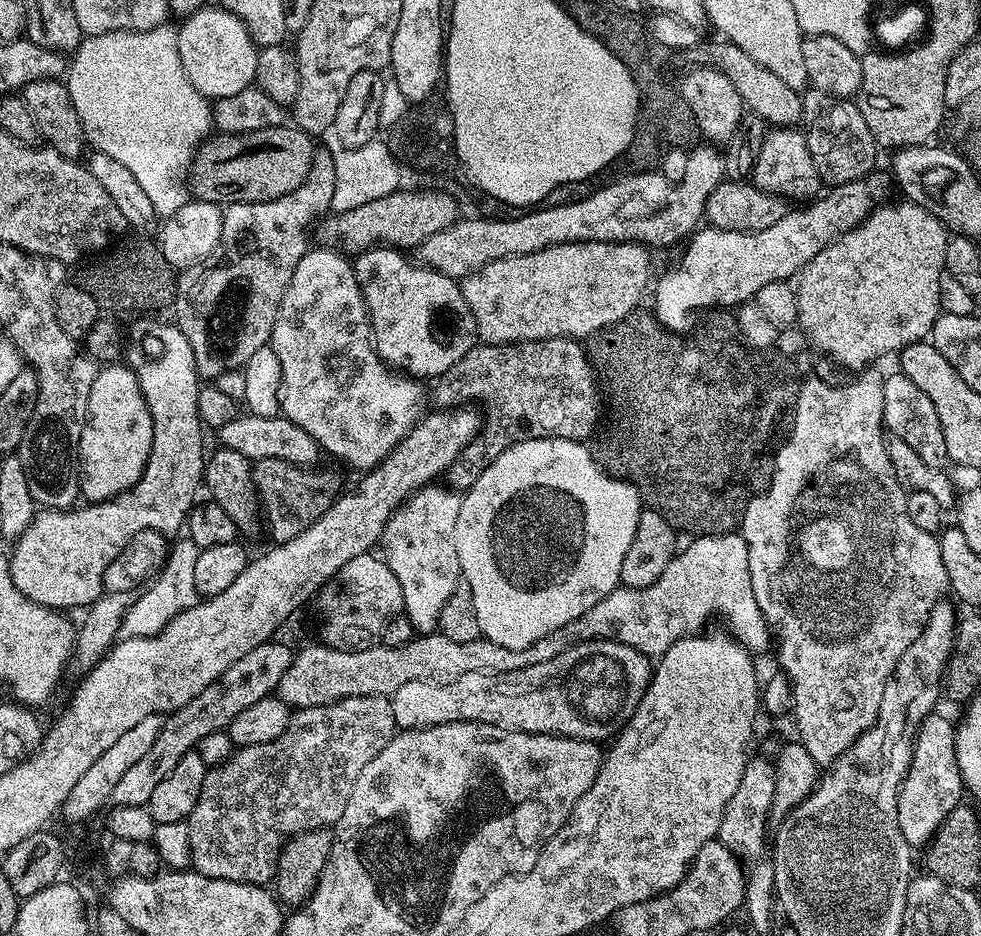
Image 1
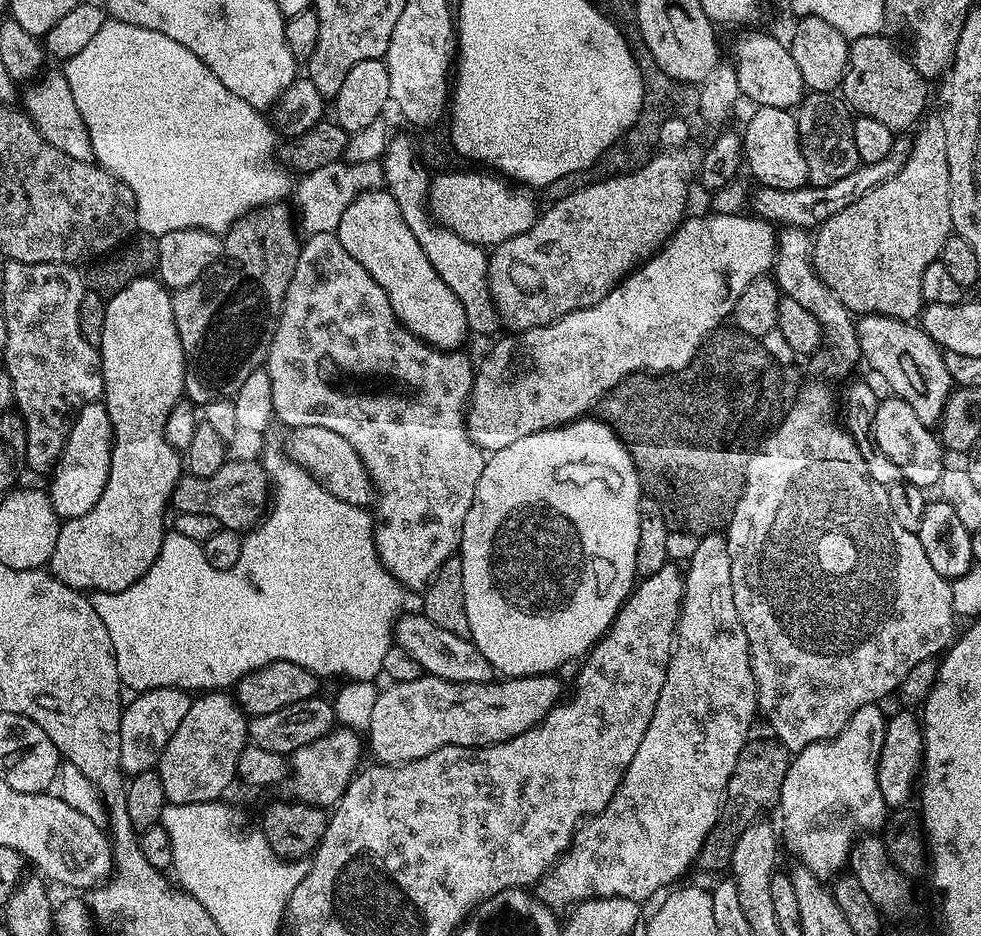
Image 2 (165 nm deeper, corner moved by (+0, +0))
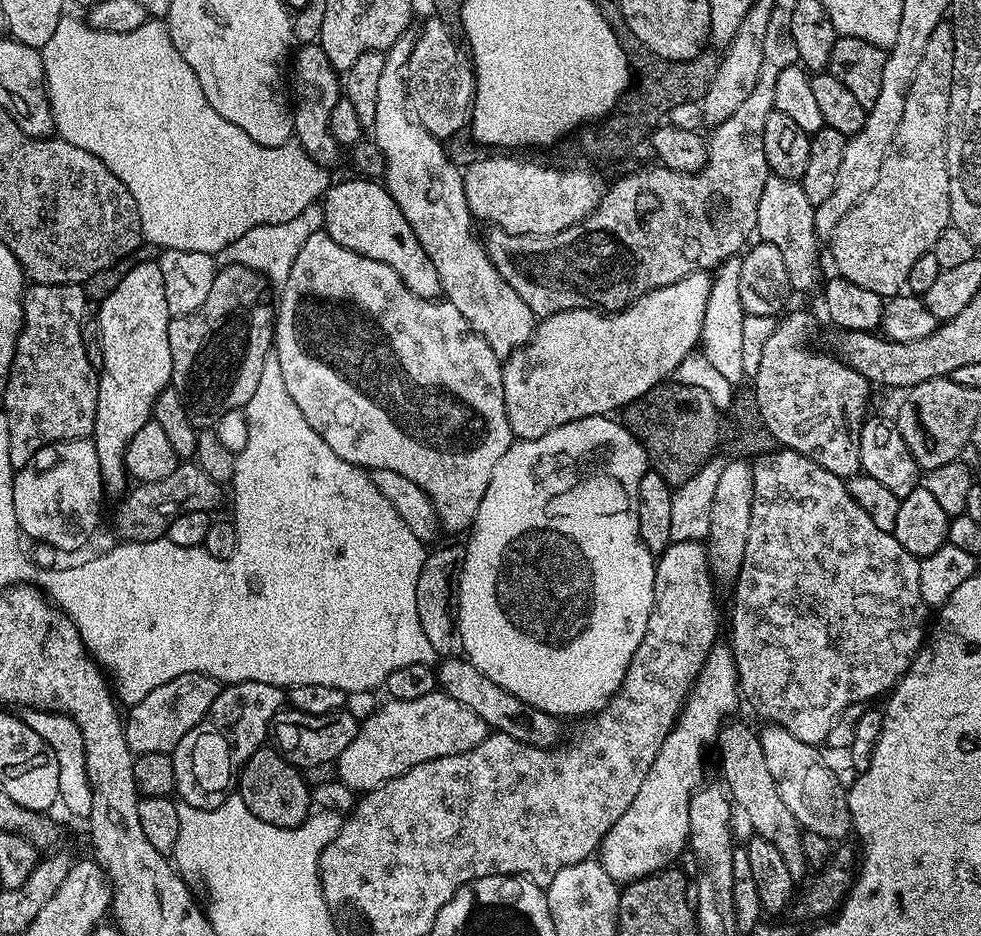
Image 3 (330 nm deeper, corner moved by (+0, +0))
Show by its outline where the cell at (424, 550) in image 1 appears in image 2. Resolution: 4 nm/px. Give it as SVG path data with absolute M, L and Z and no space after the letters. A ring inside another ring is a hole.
M316 230L309 236L312 237L309 240L305 239L300 245L298 266L294 266L294 278L290 278L290 286L286 290L286 298L280 311L280 321L276 323L276 329L268 347L266 369L270 378L275 419L281 420L288 430L302 426L322 426L325 430L334 430L334 434L342 434L342 438L346 438L346 442L350 442L350 446L358 450L358 458L362 458L372 479L372 485L376 487L378 493L378 499L374 505L376 552L380 555L385 570L399 584L403 584L405 589L423 590L434 578L436 571L450 557L457 555L462 538L462 526L474 502L474 490L478 486L478 478L482 478L486 453L468 437L466 419L468 402L472 398L474 364L463 356L463 351L441 352L431 348L423 340L419 340L411 330L404 327L390 306L390 298L386 290L382 290L382 286L374 282L374 278L366 269L358 262L354 262L354 258L350 258L346 250L342 250L333 233Z

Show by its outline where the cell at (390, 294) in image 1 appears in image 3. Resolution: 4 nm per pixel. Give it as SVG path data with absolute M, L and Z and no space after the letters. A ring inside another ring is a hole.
M351 179L341 184L333 183L324 193L323 231L334 238L338 246L390 265L414 294L427 300L437 299L441 295L438 270L434 270L434 262L430 262L426 250L422 250L422 242L418 242L414 230L410 230L410 222L402 218L402 210L398 210L388 189L383 183L374 180Z

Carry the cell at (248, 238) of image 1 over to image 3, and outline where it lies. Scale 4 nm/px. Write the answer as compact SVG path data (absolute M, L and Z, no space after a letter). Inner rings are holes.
M230 264L217 271L214 286L210 286L210 294L207 296L206 302L202 302L200 309L194 314L173 316L168 321L170 358L172 359L172 383L170 386L174 390L178 390L178 394L188 411L188 417L192 419L192 424L198 430L213 427L224 414L244 409L250 402L250 398L254 398L254 390L258 390L258 378L262 378L262 366L274 348L274 300L273 297L272 300L268 297L268 288L270 289L269 281L265 280L259 272L255 272L253 268L247 268L241 264Z

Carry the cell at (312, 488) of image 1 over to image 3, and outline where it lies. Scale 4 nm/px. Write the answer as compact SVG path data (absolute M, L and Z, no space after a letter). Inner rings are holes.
M195 462L177 463L174 471L166 478L149 484L140 482L135 487L119 501L120 509L116 512L116 532L124 542L161 539L178 514L187 514L190 510L211 513L212 508L219 506L222 492L221 485L215 484Z

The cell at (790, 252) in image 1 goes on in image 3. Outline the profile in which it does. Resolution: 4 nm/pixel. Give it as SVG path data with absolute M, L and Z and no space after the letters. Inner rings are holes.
M695 272L670 286L652 288L618 312L575 308L543 317L527 344L511 352L502 364L502 390L513 437L516 440L542 438L542 434L566 422L615 413L615 408L623 409L657 384L665 383L679 363L697 351L711 289L712 276Z

